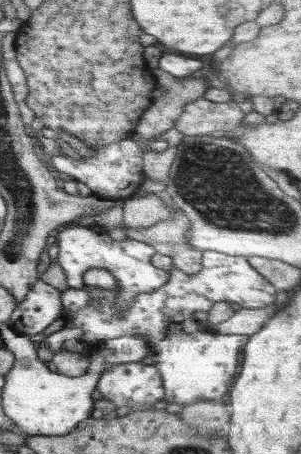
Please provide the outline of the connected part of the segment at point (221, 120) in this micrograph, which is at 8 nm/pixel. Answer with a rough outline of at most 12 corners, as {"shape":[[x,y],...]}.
{"shape":[[199,97],[185,104],[174,128],[185,136],[239,127],[243,110],[233,99]]}

